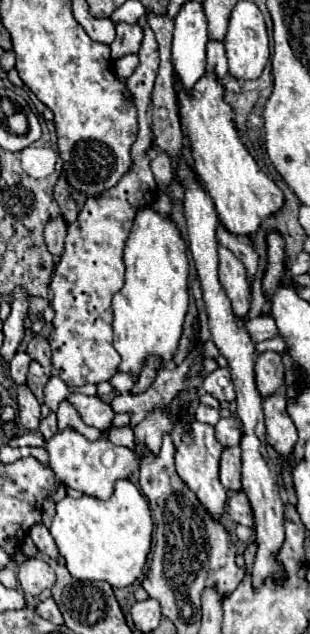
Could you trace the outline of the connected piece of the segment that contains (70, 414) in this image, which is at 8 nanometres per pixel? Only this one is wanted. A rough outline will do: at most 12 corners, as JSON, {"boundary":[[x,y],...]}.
{"boundary":[[68,399],[60,403],[58,429],[64,427],[80,431],[86,439],[94,441],[102,435],[98,429],[82,421]]}

